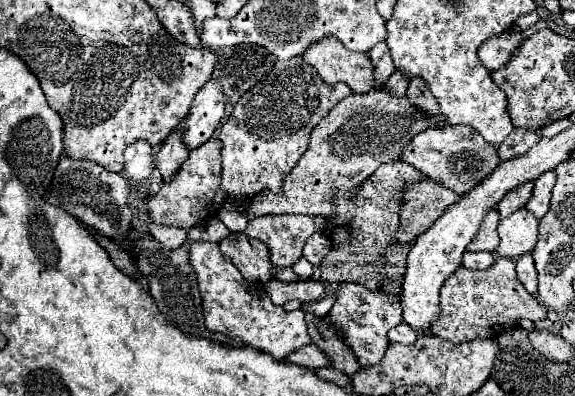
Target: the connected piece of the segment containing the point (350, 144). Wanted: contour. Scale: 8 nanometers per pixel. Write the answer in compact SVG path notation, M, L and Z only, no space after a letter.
M375 90L367 96L359 96L359 94L351 94L345 100L341 100L311 132L311 142L307 152L301 156L301 160L297 162L297 168L287 174L287 180L283 182L283 194L275 196L273 192L263 190L261 194L249 198L243 202L245 210L249 212L249 218L255 216L265 216L265 214L309 214L309 216L335 216L335 208L333 208L333 194L337 194L339 190L345 194L353 194L357 192L357 188L381 166L387 162L395 162L401 158L403 148L411 142L413 136L417 136L419 132L427 130L427 128L437 128L435 120L431 116L427 116L421 108L413 106L407 96L393 96L389 92L383 90Z

